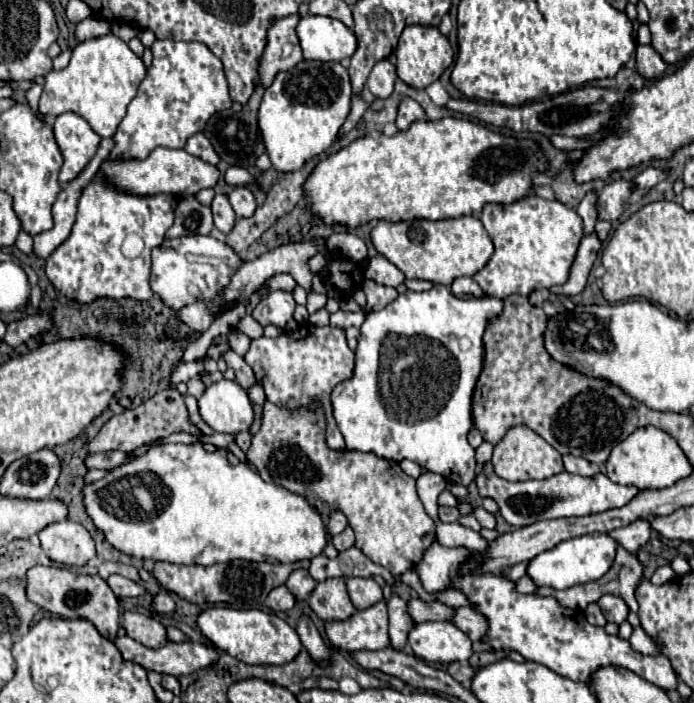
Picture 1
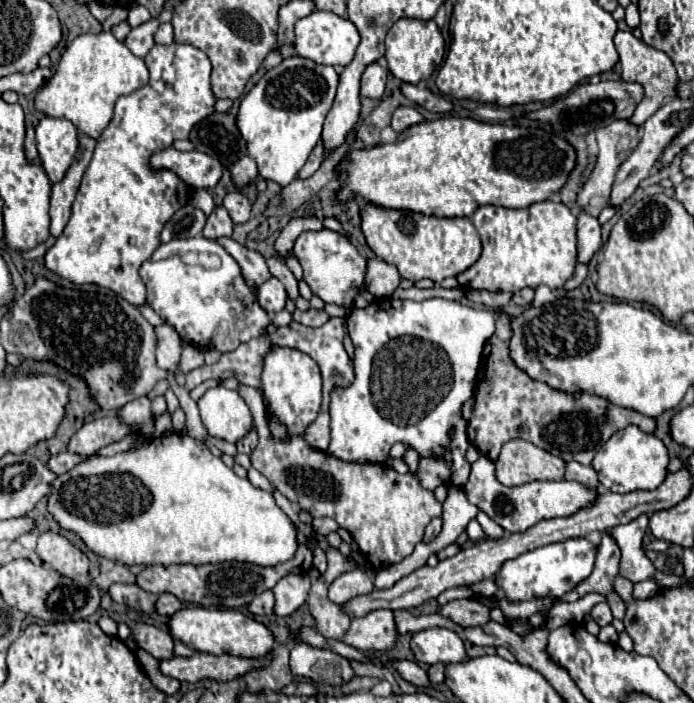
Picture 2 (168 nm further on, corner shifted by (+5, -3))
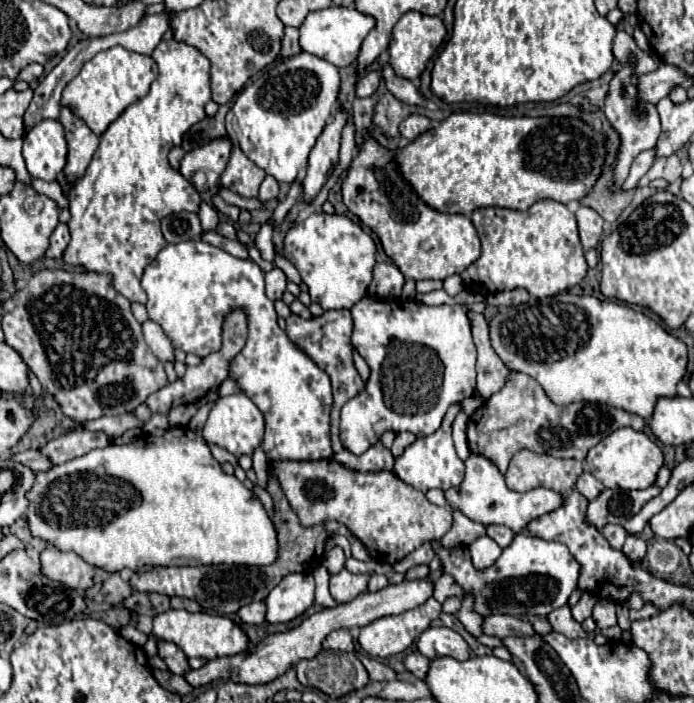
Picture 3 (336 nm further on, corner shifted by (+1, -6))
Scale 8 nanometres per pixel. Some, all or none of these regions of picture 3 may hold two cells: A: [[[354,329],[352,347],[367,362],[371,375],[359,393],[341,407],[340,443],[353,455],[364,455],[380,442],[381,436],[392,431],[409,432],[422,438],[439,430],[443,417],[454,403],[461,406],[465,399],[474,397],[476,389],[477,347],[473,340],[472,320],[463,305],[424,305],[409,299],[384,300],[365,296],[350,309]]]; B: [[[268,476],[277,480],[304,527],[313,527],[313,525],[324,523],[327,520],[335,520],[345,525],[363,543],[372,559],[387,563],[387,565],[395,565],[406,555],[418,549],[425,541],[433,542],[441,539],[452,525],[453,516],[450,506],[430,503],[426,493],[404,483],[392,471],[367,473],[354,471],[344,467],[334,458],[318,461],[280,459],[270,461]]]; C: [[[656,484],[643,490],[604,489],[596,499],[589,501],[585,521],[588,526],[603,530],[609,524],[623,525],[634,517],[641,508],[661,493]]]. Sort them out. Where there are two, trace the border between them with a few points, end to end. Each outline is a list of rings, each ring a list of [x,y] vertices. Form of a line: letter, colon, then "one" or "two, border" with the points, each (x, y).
A: one
B: one
C: one

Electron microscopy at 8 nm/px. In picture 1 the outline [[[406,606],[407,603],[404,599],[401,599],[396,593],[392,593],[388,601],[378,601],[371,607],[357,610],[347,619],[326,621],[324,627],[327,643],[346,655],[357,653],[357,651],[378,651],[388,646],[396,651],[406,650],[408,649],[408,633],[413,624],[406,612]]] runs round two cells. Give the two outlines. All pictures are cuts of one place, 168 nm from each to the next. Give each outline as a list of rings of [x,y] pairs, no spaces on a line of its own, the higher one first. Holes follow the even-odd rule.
[[[392,593],[386,604],[389,616],[389,647],[396,649],[396,651],[406,650],[408,649],[408,633],[413,624],[412,619],[406,612],[407,603],[396,593]]]
[[[386,600],[357,610],[342,621],[326,621],[324,627],[328,645],[346,655],[390,646]]]

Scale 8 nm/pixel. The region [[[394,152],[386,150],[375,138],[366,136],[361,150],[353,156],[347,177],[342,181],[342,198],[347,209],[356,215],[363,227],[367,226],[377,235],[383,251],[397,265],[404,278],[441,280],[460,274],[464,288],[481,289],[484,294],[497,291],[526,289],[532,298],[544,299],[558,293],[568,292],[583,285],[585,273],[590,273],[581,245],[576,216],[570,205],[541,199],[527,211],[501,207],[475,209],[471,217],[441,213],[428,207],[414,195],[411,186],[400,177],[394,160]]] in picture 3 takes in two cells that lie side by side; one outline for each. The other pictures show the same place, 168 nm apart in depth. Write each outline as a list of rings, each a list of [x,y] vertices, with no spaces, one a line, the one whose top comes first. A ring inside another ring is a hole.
[[[366,136],[342,181],[343,203],[363,227],[369,227],[377,235],[383,251],[404,278],[416,282],[444,281],[463,273],[481,255],[481,241],[471,218],[463,214],[441,213],[420,201],[411,186],[400,177],[394,154],[375,138]]]
[[[541,199],[527,211],[501,207],[475,209],[470,218],[481,241],[481,255],[460,274],[464,288],[471,292],[473,289],[481,289],[484,294],[521,288],[526,289],[532,298],[544,299],[583,285],[585,273],[591,270],[585,261],[576,216],[573,209],[569,211],[569,208],[570,205],[553,199]]]

